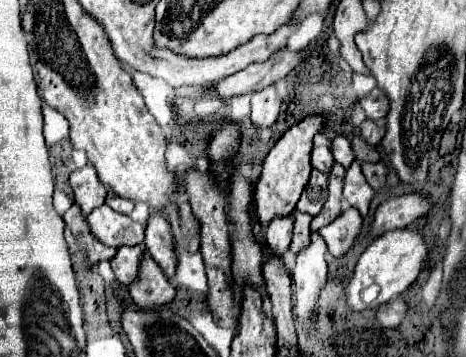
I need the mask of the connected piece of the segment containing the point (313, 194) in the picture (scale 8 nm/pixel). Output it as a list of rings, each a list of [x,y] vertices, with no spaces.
[[[312,169],[310,173],[310,181],[306,185],[308,189],[308,195],[302,195],[296,209],[300,213],[308,213],[308,215],[316,215],[320,213],[324,201],[326,201],[326,191],[328,191],[328,175],[324,175],[322,171],[316,171]]]

